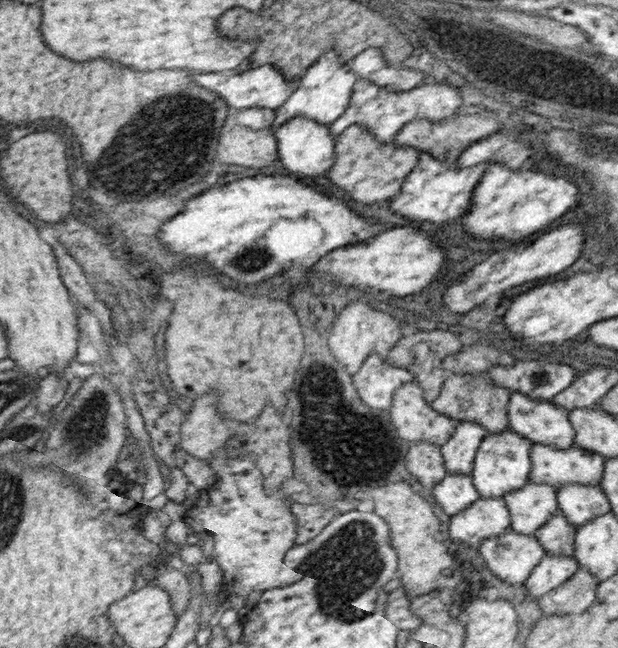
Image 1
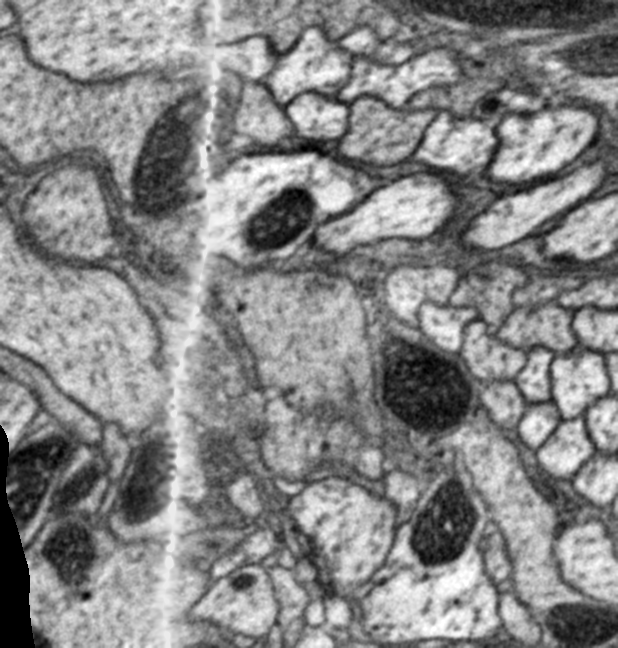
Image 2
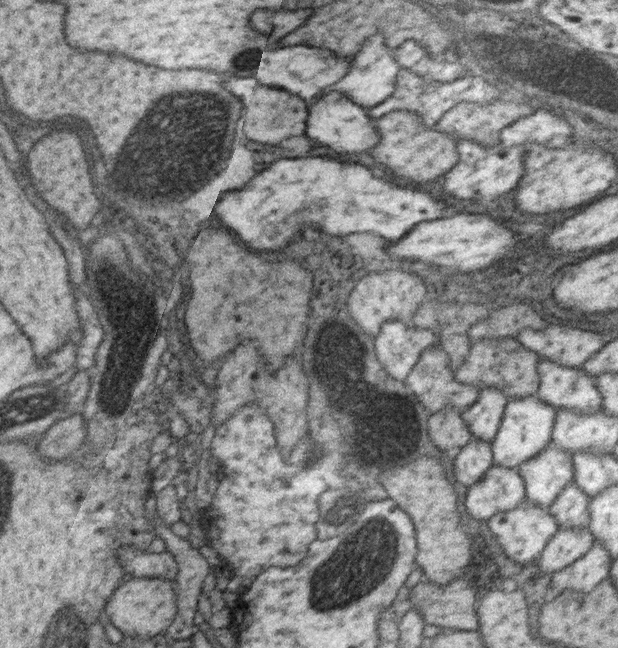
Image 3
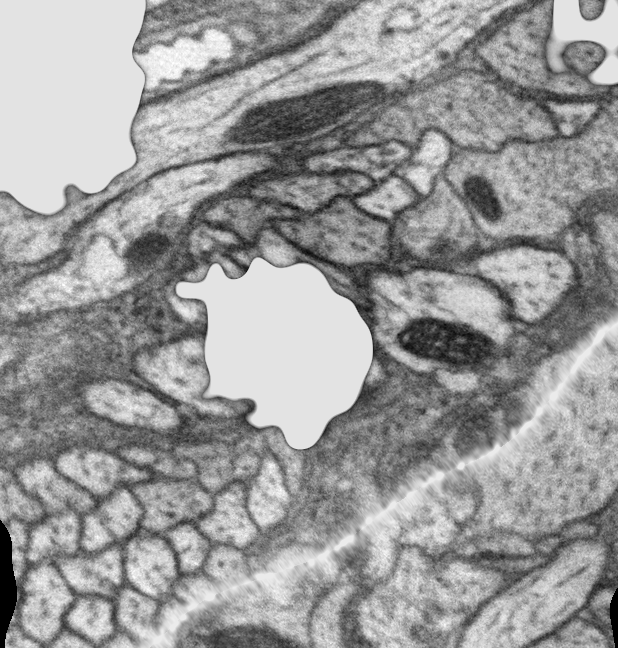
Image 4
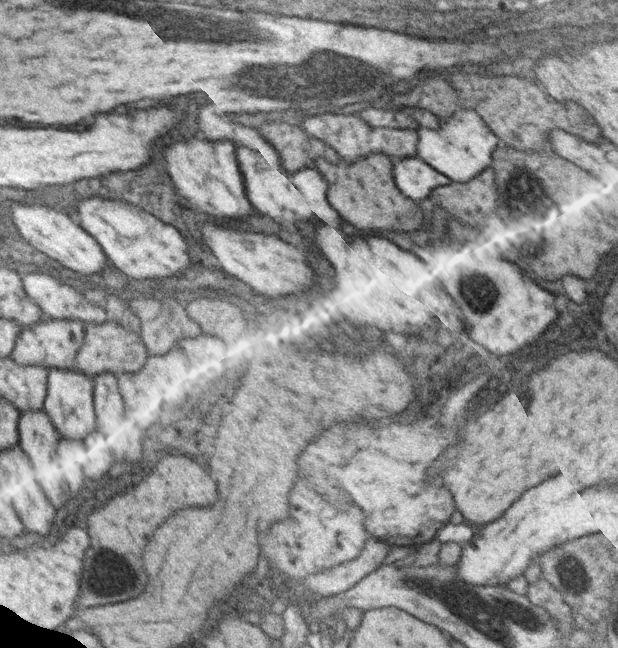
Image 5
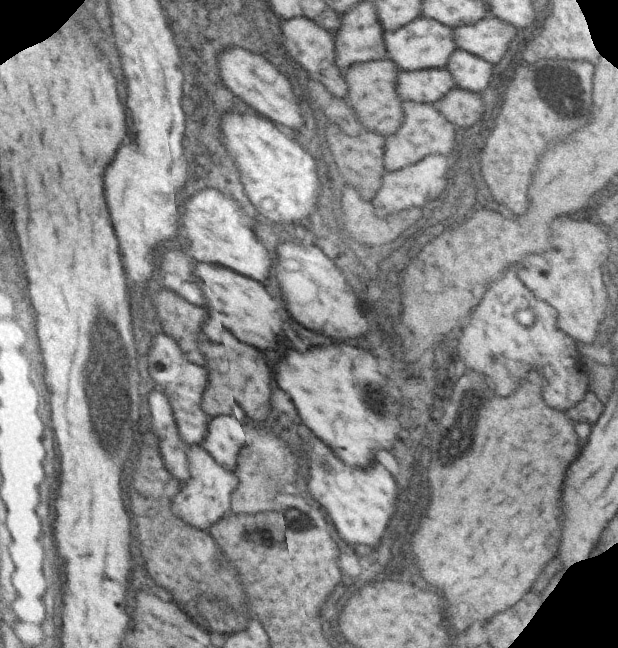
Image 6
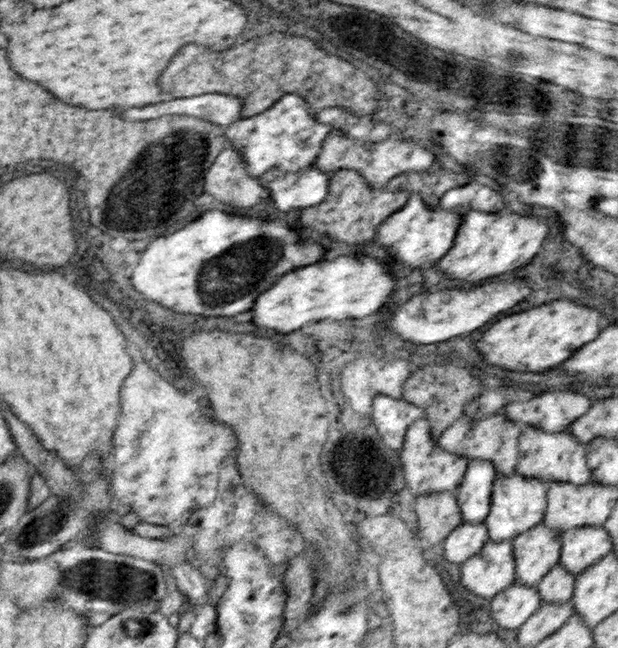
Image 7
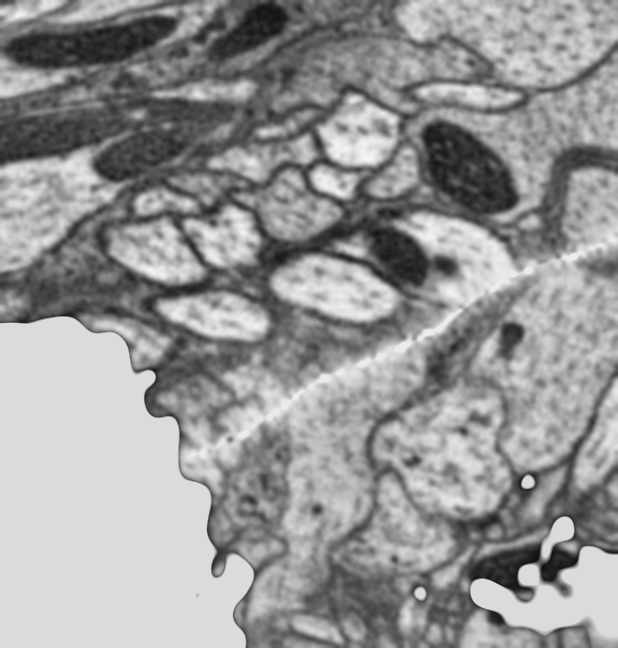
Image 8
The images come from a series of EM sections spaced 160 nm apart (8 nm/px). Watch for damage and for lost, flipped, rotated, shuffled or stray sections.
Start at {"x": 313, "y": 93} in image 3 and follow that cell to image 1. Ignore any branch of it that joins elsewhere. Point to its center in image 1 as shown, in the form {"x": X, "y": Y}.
{"x": 264, "y": 87}

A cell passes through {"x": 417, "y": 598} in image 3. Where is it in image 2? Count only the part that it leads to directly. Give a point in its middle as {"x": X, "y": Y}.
{"x": 497, "y": 562}

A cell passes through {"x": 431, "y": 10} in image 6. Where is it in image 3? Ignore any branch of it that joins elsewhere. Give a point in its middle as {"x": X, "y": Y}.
{"x": 545, "y": 476}

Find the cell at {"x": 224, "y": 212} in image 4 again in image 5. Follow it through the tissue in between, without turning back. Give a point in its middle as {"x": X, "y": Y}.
{"x": 297, "y": 150}

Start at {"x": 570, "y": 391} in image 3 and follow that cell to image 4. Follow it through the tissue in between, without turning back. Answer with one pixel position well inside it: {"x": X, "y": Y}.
{"x": 115, "y": 519}

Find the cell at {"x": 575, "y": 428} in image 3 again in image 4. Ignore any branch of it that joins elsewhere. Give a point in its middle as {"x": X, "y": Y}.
{"x": 102, "y": 574}

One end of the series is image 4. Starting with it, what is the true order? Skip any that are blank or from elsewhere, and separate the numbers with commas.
4, 6, 5, 8, 7, 2, 1, 3

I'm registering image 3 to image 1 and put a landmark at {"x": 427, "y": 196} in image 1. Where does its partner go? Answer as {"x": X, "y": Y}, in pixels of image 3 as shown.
{"x": 454, "y": 189}

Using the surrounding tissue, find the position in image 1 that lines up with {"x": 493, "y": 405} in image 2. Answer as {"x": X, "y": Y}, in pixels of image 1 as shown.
{"x": 409, "y": 483}

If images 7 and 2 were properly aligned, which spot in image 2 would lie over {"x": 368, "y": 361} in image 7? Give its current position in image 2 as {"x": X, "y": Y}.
{"x": 407, "y": 289}

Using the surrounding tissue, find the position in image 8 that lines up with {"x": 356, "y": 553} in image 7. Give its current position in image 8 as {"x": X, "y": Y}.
{"x": 267, "y": 546}

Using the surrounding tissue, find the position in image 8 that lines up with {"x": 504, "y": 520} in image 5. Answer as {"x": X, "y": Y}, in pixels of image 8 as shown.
{"x": 567, "y": 480}

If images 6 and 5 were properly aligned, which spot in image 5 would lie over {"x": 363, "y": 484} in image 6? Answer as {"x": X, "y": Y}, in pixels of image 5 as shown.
{"x": 511, "y": 330}

